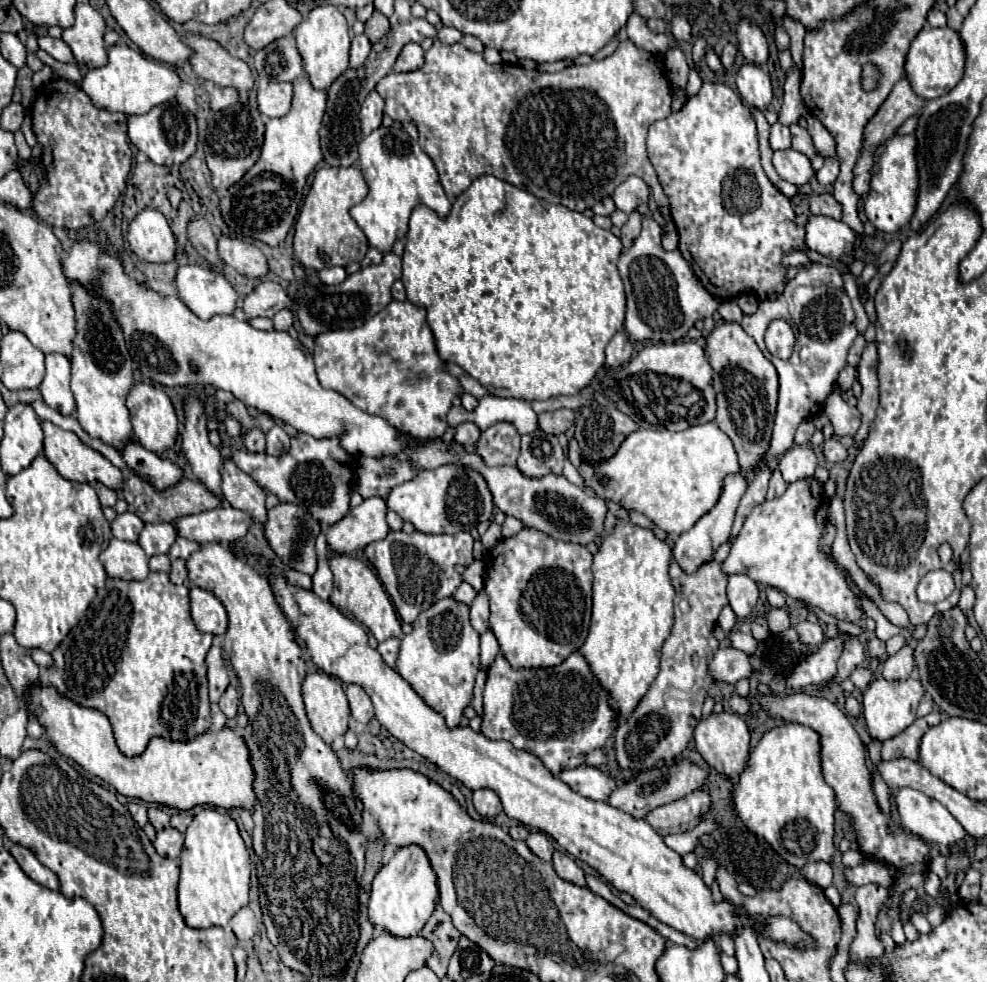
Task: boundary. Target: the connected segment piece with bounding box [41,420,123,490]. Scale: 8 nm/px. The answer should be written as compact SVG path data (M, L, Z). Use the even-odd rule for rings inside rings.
M41 420L41 428L45 432L45 458L57 468L57 472L61 476L65 476L67 480L73 480L73 482L93 482L93 480L99 480L103 482L107 488L113 488L113 490L121 490L121 484L123 484L123 472L119 468L115 468L105 456L101 456L97 450L93 450L91 446L83 444L75 432L69 432L69 430L63 430L47 420Z

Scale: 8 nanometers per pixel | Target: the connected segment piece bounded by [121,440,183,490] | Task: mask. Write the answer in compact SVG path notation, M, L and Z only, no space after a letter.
M133 440L125 446L121 456L129 464L129 468L133 468L137 474L149 478L161 490L177 484L183 478L183 472L173 462L159 458L157 454L145 450L143 446L139 446Z

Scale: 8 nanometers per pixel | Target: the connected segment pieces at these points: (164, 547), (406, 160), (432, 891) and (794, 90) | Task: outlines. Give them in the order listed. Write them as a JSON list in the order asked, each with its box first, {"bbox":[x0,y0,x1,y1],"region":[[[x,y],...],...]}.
[{"bbox":[137,524,177,556],"region":[[[145,524],[145,528],[139,534],[137,544],[145,550],[147,556],[155,554],[167,554],[171,544],[177,538],[177,530],[173,524]]]},{"bbox":[351,124,451,254],"region":[[[393,124],[391,128],[381,126],[373,130],[369,136],[361,140],[359,154],[361,154],[359,170],[369,186],[369,194],[361,204],[351,208],[351,216],[365,232],[373,248],[381,250],[383,254],[391,252],[393,242],[407,234],[411,210],[419,202],[437,210],[439,216],[449,214],[451,202],[439,182],[431,158],[421,150],[417,140],[413,140],[407,132],[403,132],[401,124]]]},{"bbox":[369,846,437,938],"region":[[[405,846],[395,852],[395,856],[375,874],[369,894],[369,920],[375,926],[381,926],[385,932],[409,938],[417,936],[429,916],[435,910],[437,902],[437,882],[427,854],[419,846]]]},{"bbox":[779,64,807,126],"region":[[[793,64],[793,68],[787,74],[785,84],[783,84],[785,100],[783,100],[783,106],[781,106],[781,112],[779,112],[779,122],[783,122],[785,126],[795,124],[799,116],[807,116],[805,104],[799,96],[799,84],[801,84],[801,70]]]}]

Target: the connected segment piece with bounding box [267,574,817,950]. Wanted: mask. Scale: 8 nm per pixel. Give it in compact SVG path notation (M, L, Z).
M267 574L267 578L279 608L295 626L297 636L305 642L313 662L343 684L361 686L373 700L375 718L397 740L437 764L439 770L463 782L469 790L491 788L501 798L503 810L509 818L549 834L577 860L595 868L619 892L631 894L653 918L697 940L709 940L721 934L733 938L741 928L751 928L771 942L785 942L797 950L817 948L815 938L805 934L791 918L749 916L737 912L739 906L729 900L715 902L703 876L693 868L687 868L681 856L663 842L663 836L657 834L647 820L637 820L631 814L609 806L609 802L597 802L573 792L565 782L555 778L539 758L513 748L505 740L489 740L481 732L473 732L471 726L445 726L445 718L429 708L393 668L385 666L377 650L367 644L367 634L357 622L351 622L331 602L323 602L311 590L291 584L285 576Z

